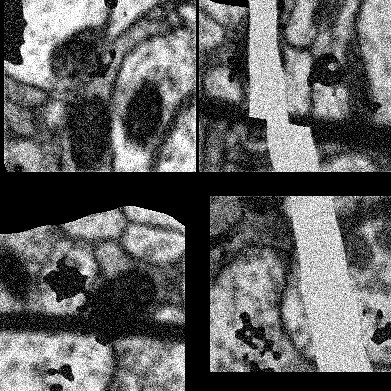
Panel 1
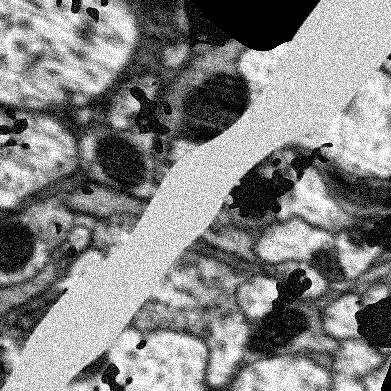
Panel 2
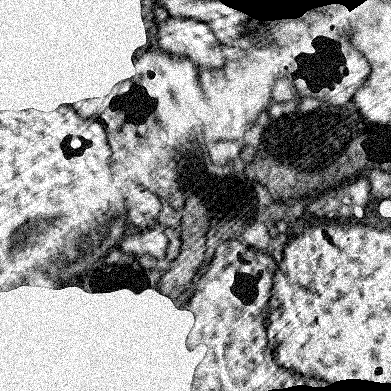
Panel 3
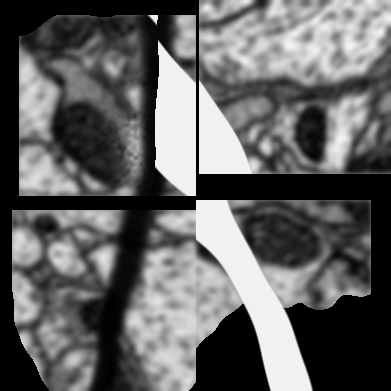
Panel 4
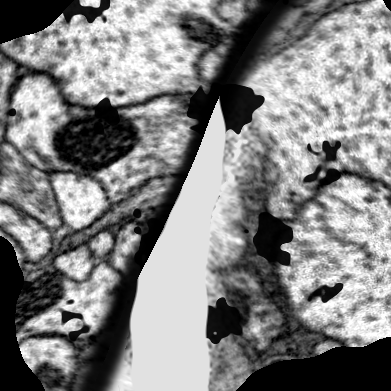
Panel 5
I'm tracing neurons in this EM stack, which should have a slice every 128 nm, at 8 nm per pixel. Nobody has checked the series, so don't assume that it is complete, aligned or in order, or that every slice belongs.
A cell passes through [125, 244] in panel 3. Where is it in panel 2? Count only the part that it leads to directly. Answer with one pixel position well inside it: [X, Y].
[79, 239]

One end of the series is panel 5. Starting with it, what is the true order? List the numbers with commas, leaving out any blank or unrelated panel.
5, 1, 2, 4, 3

